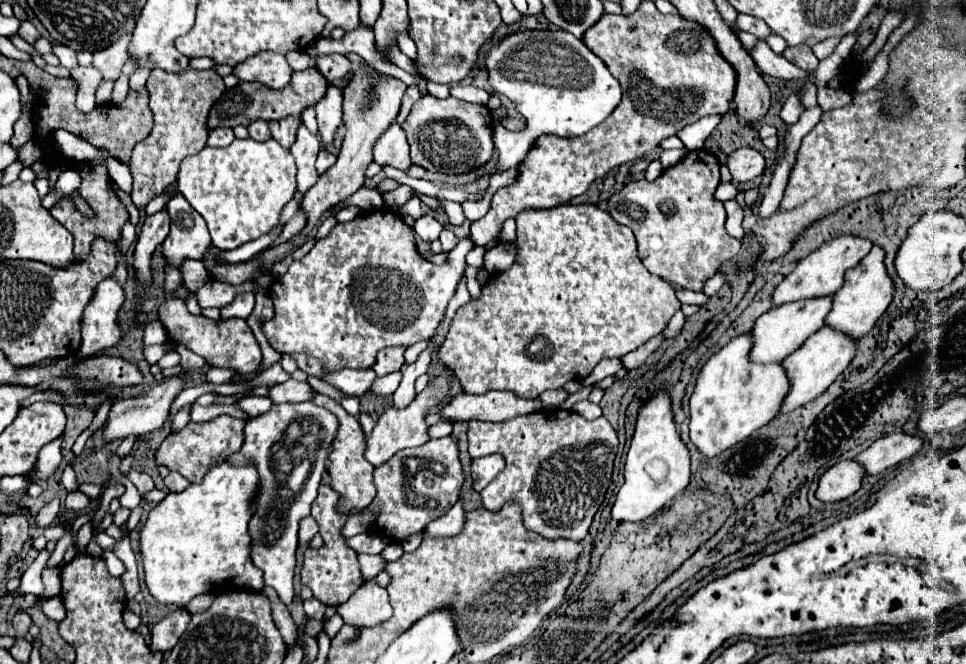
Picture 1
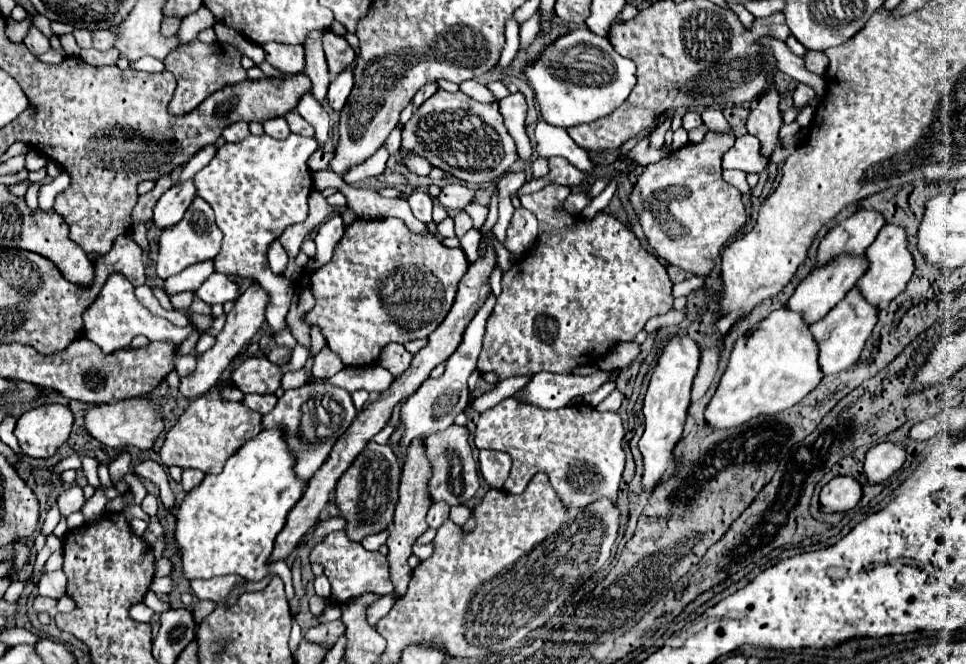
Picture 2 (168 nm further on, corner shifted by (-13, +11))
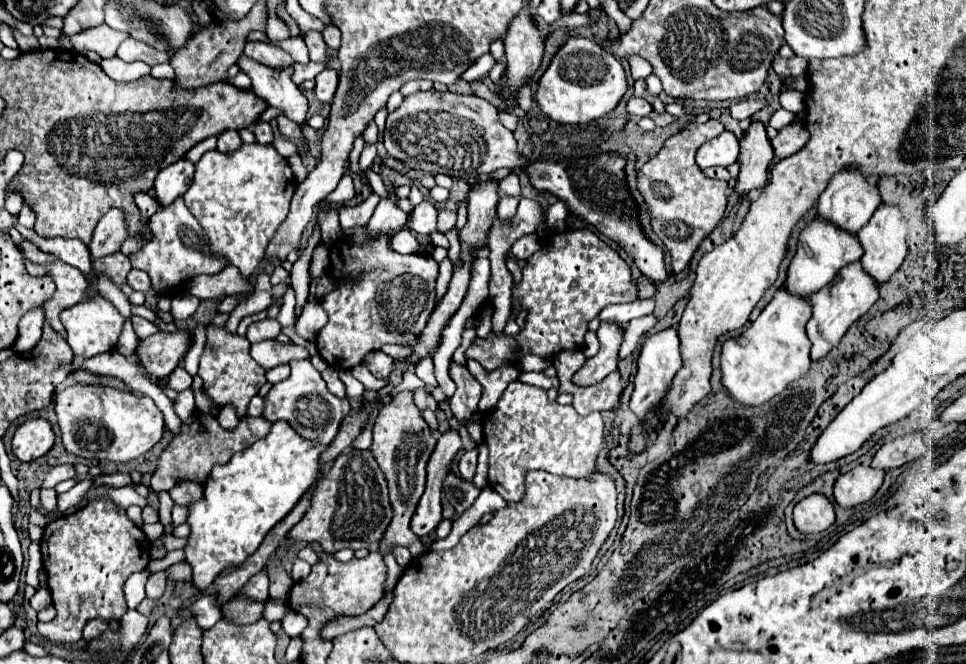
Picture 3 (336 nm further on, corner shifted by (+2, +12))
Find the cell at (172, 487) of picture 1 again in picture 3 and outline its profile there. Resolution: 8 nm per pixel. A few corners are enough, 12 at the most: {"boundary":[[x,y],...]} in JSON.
{"boundary":[[181,482],[169,490],[175,504],[189,506],[203,498],[195,482]]}

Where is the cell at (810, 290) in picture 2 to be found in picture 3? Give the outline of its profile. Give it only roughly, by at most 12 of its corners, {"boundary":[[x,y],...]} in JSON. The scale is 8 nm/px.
{"boundary":[[821,216],[799,234],[785,284],[811,296],[863,256],[853,234]]}

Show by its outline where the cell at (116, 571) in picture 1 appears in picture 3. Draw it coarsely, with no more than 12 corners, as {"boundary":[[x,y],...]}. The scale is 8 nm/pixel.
{"boundary":[[189,562],[173,564],[167,576],[175,582],[191,582]]}

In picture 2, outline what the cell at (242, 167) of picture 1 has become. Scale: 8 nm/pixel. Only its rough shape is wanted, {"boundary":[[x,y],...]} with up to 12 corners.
{"boundary":[[312,137],[218,145],[194,185],[224,233],[216,271],[252,277],[286,329],[294,285],[268,245],[308,217]]}

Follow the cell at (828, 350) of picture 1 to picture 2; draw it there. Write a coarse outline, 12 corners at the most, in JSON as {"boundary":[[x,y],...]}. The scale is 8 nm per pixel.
{"boundary":[[854,287],[810,325],[824,375],[852,367],[878,321]]}

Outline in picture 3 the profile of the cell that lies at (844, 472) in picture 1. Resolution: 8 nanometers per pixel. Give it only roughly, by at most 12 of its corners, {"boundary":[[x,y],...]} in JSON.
{"boundary":[[811,494],[795,506],[801,534],[823,532],[835,522],[833,504]]}

